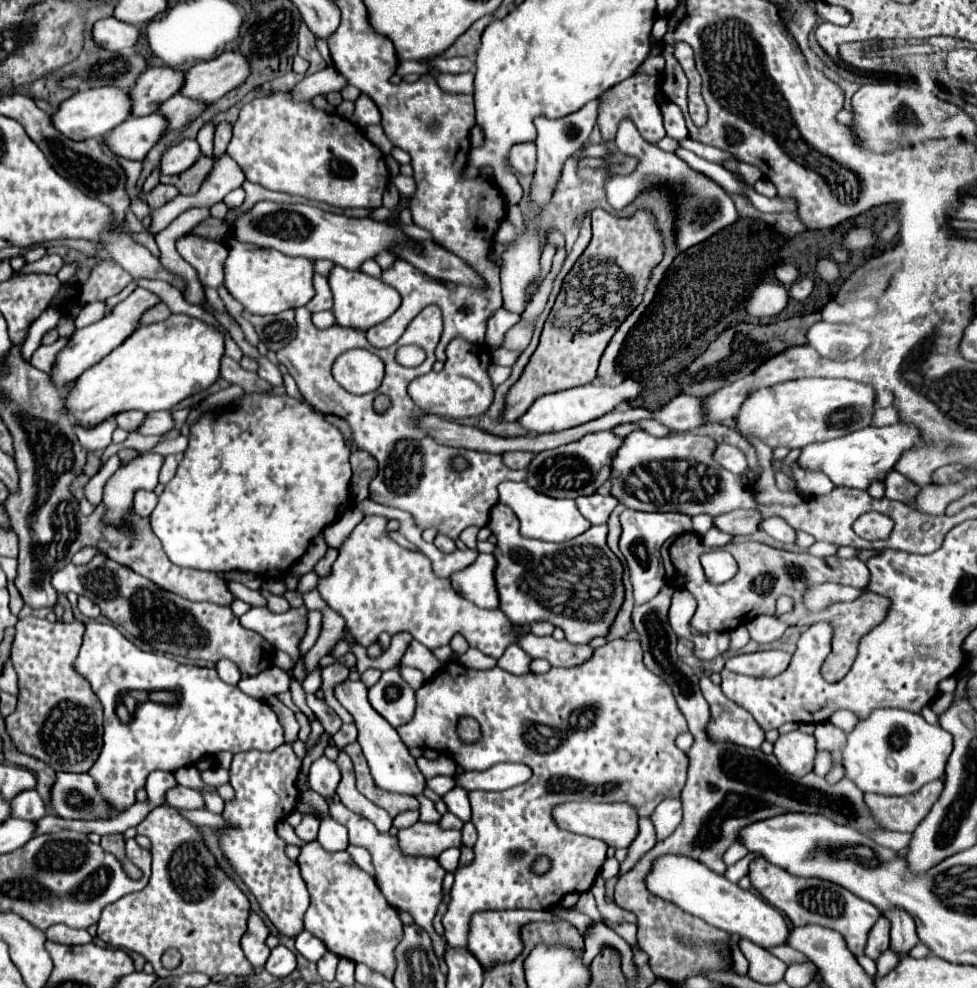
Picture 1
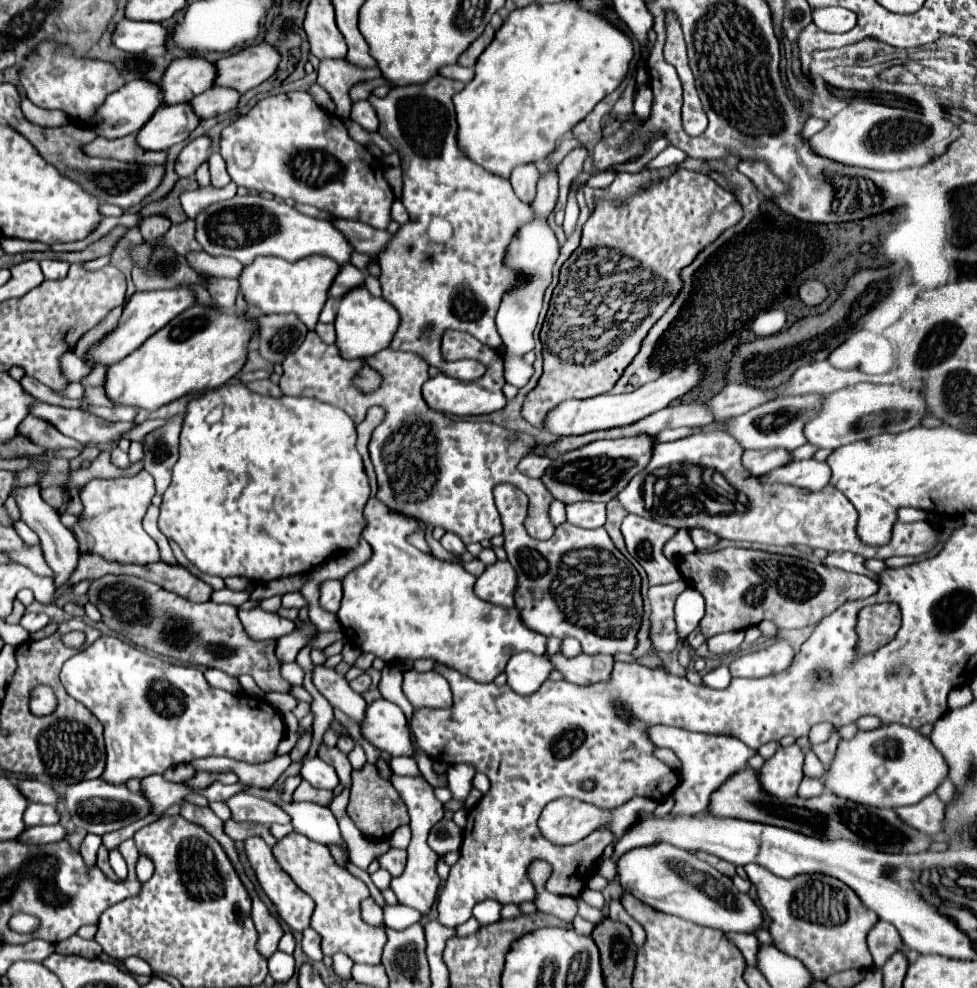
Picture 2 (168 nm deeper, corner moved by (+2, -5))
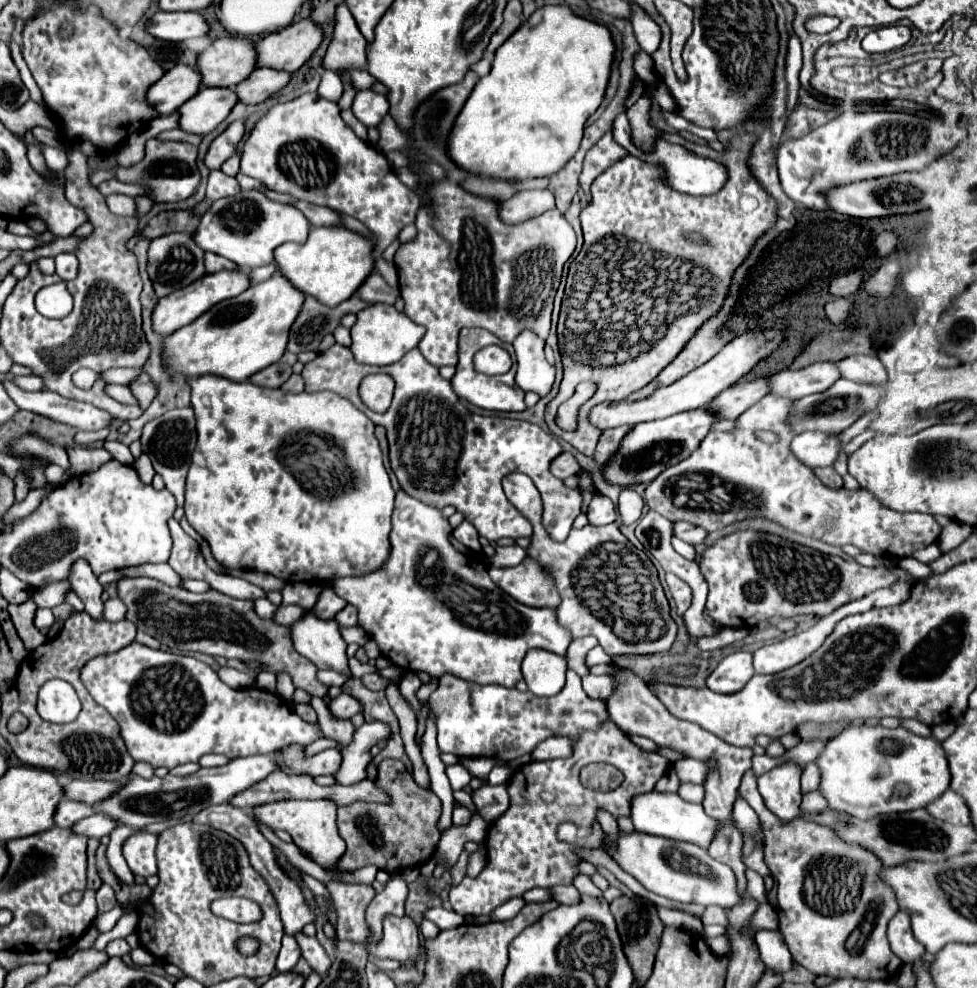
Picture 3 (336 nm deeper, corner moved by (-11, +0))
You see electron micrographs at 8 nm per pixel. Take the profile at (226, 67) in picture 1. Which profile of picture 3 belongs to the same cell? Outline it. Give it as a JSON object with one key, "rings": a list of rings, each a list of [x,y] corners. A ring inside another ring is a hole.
{"rings":[[[311,20],[293,22],[255,42],[257,68],[295,72],[317,50],[321,36],[321,28]]]}

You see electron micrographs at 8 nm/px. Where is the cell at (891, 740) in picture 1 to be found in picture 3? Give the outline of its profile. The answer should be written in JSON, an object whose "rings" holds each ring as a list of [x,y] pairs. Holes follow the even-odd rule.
{"rings":[[[851,724],[827,742],[825,752],[817,758],[817,766],[821,768],[821,794],[827,798],[829,808],[837,808],[839,812],[849,812],[849,816],[869,818],[881,812],[907,812],[913,808],[925,808],[931,800],[941,796],[949,788],[949,760],[947,754],[935,738],[917,736],[905,728],[881,728],[881,726],[863,726]]]}

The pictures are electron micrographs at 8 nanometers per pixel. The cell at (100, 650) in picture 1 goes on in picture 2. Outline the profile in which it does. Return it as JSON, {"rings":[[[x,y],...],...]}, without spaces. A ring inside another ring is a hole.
{"rings":[[[102,635],[88,649],[68,659],[60,681],[68,695],[84,703],[104,725],[108,759],[102,779],[114,785],[132,777],[144,779],[152,773],[164,773],[168,767],[210,755],[266,763],[286,735],[282,717],[266,699],[262,705],[258,697],[214,689],[200,669],[160,661],[110,635]],[[156,679],[164,679],[172,689],[172,693],[166,689],[164,713],[156,711],[148,699],[150,685]]]}

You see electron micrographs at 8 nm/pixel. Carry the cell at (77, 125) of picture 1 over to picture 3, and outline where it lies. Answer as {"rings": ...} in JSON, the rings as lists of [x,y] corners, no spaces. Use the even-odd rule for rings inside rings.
{"rings":[[[177,64],[167,70],[161,80],[149,86],[147,102],[157,112],[157,116],[169,116],[177,112],[177,108],[197,94],[201,86],[201,76],[195,68]]]}

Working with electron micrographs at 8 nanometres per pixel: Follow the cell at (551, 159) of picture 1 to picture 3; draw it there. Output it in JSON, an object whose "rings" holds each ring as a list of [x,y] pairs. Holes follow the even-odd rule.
{"rings":[[[523,330],[513,342],[517,354],[517,376],[515,382],[525,392],[537,392],[545,396],[555,380],[555,368],[545,360],[545,340],[533,330]]]}

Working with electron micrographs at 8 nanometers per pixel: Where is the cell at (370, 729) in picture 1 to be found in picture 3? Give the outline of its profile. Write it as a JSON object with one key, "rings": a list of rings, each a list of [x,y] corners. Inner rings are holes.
{"rings":[[[307,612],[305,618],[291,626],[291,632],[297,652],[309,658],[319,670],[335,670],[351,678],[345,654],[347,644],[335,620],[321,620],[313,612]]]}

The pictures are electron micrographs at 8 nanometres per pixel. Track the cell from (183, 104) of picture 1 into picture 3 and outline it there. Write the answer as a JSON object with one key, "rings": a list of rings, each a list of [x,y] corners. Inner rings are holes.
{"rings":[[[257,68],[241,84],[233,88],[241,104],[265,102],[271,94],[281,90],[289,82],[289,74],[273,72],[271,68]]]}

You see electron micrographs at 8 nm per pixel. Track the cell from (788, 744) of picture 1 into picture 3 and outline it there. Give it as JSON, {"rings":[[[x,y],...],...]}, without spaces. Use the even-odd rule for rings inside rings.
{"rings":[[[783,762],[757,780],[765,806],[783,820],[793,820],[801,814],[801,774],[801,764]]]}

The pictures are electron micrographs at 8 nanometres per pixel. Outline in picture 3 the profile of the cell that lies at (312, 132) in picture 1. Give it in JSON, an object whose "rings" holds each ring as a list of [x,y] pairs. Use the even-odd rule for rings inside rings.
{"rings":[[[317,92],[303,94],[285,104],[275,104],[249,132],[241,152],[241,172],[261,180],[269,190],[291,194],[299,200],[327,206],[361,220],[377,236],[373,248],[377,256],[393,242],[403,226],[415,222],[419,196],[395,176],[383,152],[357,138],[357,134],[343,122],[339,112],[337,102],[325,100]]]}

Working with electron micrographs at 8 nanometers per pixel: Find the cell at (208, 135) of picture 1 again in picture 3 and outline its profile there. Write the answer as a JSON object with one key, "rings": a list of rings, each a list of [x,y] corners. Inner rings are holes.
{"rings":[[[211,170],[207,178],[207,198],[195,206],[195,214],[205,214],[213,200],[219,200],[221,196],[233,196],[237,192],[239,192],[239,184],[235,178],[223,174],[221,170]]]}

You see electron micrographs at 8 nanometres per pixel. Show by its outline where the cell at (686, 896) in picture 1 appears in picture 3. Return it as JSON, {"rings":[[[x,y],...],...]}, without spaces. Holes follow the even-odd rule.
{"rings":[[[623,834],[619,836],[617,850],[611,852],[605,844],[605,850],[611,854],[619,866],[635,876],[647,890],[665,896],[683,904],[701,904],[701,906],[721,906],[723,910],[731,910],[735,904],[743,902],[743,896],[737,888],[735,872],[715,858],[709,856],[705,848],[699,848],[691,842],[677,842],[649,834]]]}

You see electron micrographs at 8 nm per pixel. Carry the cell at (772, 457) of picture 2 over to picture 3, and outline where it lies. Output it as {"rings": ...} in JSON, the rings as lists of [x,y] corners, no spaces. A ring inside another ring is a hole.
{"rings":[[[805,432],[801,436],[795,436],[789,448],[793,456],[809,468],[831,466],[837,454],[841,452],[837,434],[821,436],[821,432]]]}

